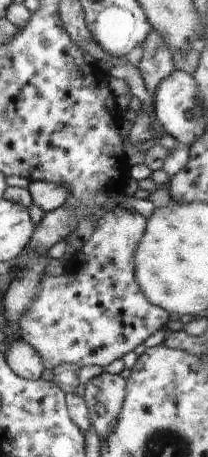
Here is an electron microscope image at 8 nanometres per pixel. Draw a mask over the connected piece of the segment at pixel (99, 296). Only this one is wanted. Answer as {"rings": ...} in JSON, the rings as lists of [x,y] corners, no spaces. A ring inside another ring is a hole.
{"rings":[[[120,204],[96,210],[93,219],[98,221],[92,236],[83,248],[72,255],[62,275],[46,276],[42,280],[41,293],[19,323],[20,339],[36,349],[46,369],[52,370],[64,362],[76,363],[80,368],[85,365],[106,367],[124,357],[128,351],[134,351],[140,343],[144,343],[144,339],[148,339],[168,321],[168,312],[150,303],[134,279],[133,257],[144,235],[146,219],[134,208],[127,209]]]}

